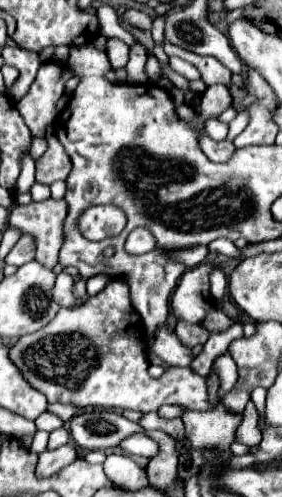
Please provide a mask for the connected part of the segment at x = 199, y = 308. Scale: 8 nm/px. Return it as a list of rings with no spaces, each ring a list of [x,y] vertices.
[[[201,262],[199,266],[185,270],[185,274],[181,276],[181,280],[171,296],[171,306],[173,306],[177,320],[183,318],[191,324],[203,322],[205,312],[207,312],[207,306],[205,306],[207,292],[203,292],[201,286],[209,286],[209,274],[215,268],[223,268],[223,266]]]

